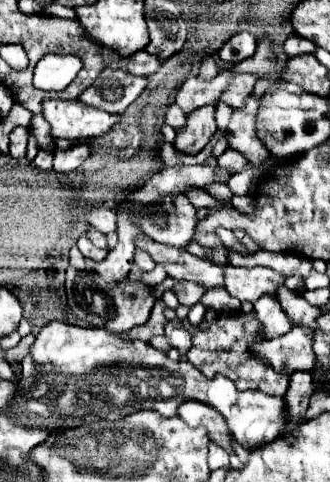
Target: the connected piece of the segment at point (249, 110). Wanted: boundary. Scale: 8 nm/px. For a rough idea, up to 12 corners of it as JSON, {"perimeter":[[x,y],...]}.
{"perimeter":[[257,99],[233,111],[225,137],[229,147],[259,165],[269,151],[253,131]]}

